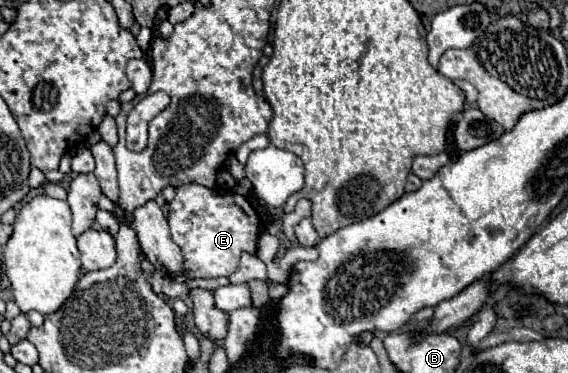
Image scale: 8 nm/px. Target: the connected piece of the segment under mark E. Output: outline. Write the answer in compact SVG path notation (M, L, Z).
M181 184L169 202L167 214L171 238L181 248L191 278L229 276L239 266L241 254L257 252L259 216L251 204L237 192L219 192L201 184Z

